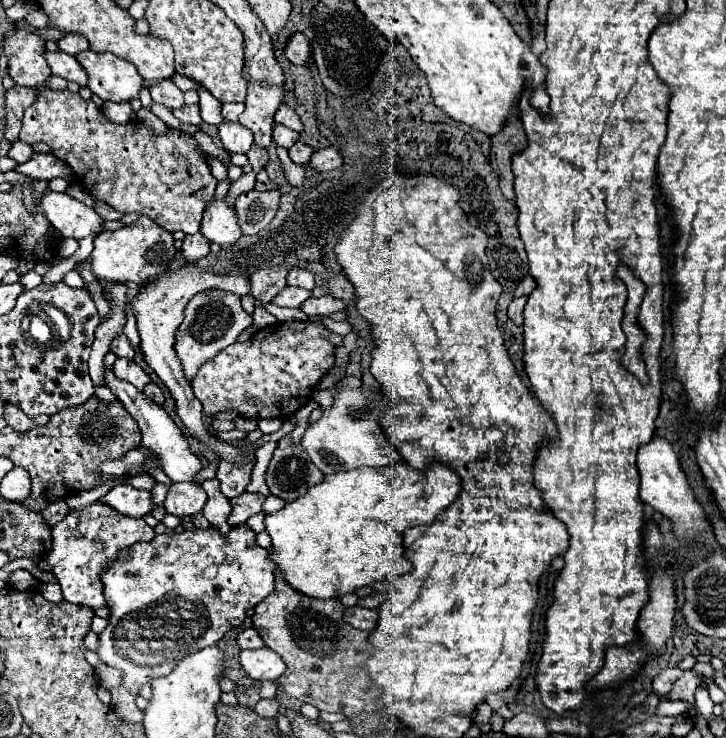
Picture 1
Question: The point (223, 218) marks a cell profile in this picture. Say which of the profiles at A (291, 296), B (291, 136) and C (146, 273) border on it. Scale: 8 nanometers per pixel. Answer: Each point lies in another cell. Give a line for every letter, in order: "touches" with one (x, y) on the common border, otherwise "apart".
A: apart
B: apart
C: apart

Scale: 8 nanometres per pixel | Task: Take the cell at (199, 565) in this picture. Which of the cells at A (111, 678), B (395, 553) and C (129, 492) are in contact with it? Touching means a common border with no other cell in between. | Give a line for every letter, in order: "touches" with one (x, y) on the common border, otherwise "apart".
A: touches (117, 668)
B: touches (272, 561)
C: apart

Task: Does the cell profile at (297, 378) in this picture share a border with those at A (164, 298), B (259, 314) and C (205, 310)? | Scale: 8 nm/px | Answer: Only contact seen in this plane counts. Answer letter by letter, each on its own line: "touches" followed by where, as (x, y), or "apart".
A: touches (197, 399)
B: touches (268, 325)
C: touches (210, 358)

